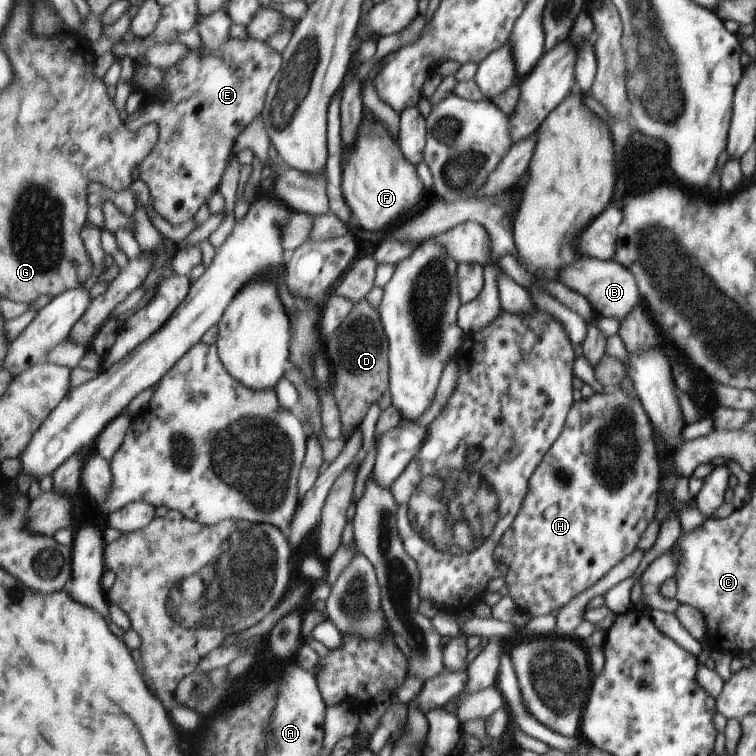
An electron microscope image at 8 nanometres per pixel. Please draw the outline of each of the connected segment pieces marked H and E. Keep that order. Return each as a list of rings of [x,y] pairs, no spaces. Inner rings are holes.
[[[620,387],[605,389],[601,393],[594,393],[587,400],[573,402],[573,410],[569,410],[569,426],[565,426],[565,434],[553,442],[553,450],[545,454],[545,462],[537,466],[537,474],[533,474],[533,482],[529,482],[529,494],[525,494],[525,506],[521,506],[521,518],[517,514],[517,522],[513,522],[513,530],[505,534],[505,542],[497,546],[497,563],[508,567],[508,574],[505,575],[505,585],[509,596],[516,607],[516,610],[523,610],[532,617],[546,615],[550,611],[558,610],[576,598],[579,594],[589,590],[596,585],[601,578],[605,578],[629,552],[635,552],[635,546],[641,538],[641,532],[647,528],[649,522],[654,520],[656,511],[656,500],[658,498],[657,478],[657,450],[653,444],[653,432],[649,418],[645,416],[641,404],[637,398],[633,398],[627,391]]]
[[[250,36],[246,40],[229,38],[222,48],[213,51],[209,51],[203,44],[200,48],[202,57],[189,49],[180,66],[169,68],[170,74],[161,84],[167,86],[170,92],[167,101],[147,96],[141,110],[125,120],[127,126],[133,128],[150,123],[157,123],[160,127],[156,148],[138,165],[138,179],[146,184],[154,210],[172,226],[181,226],[194,218],[209,195],[218,190],[238,137],[263,113],[268,85],[279,73],[281,65],[279,53],[265,42]]]

